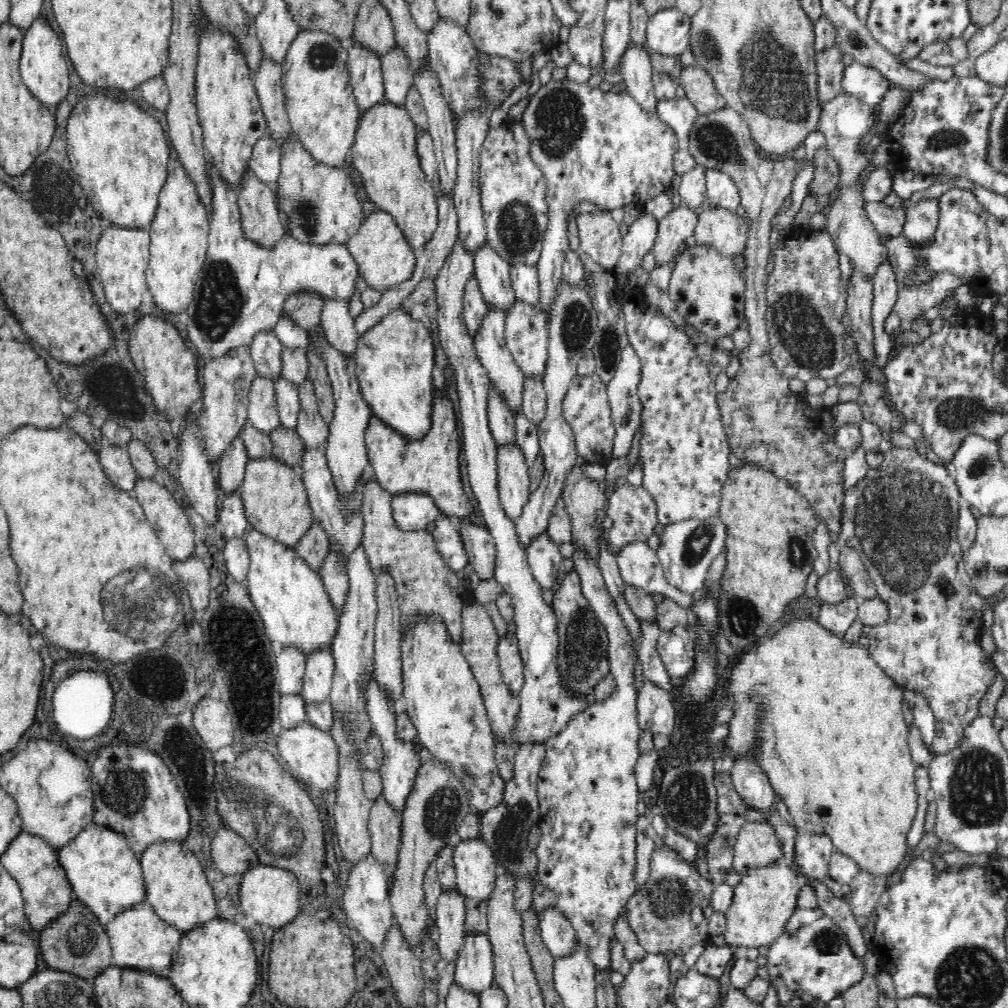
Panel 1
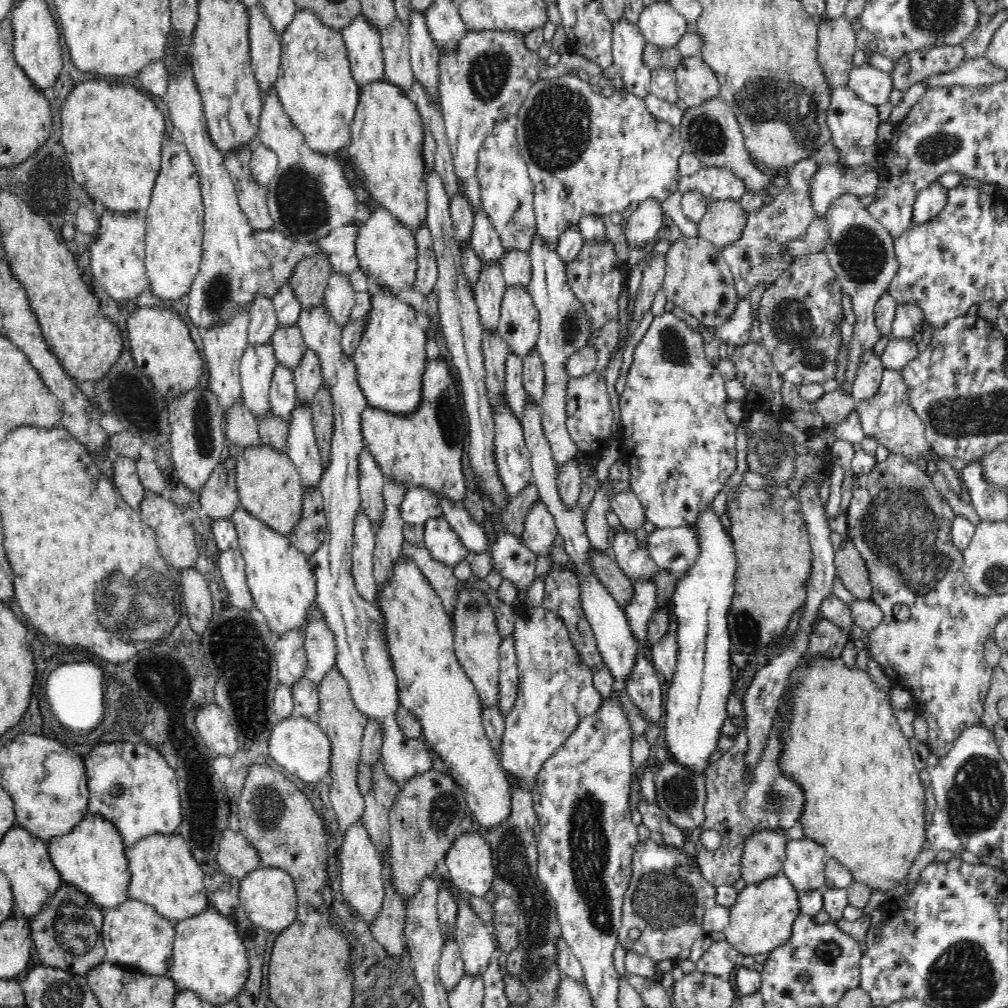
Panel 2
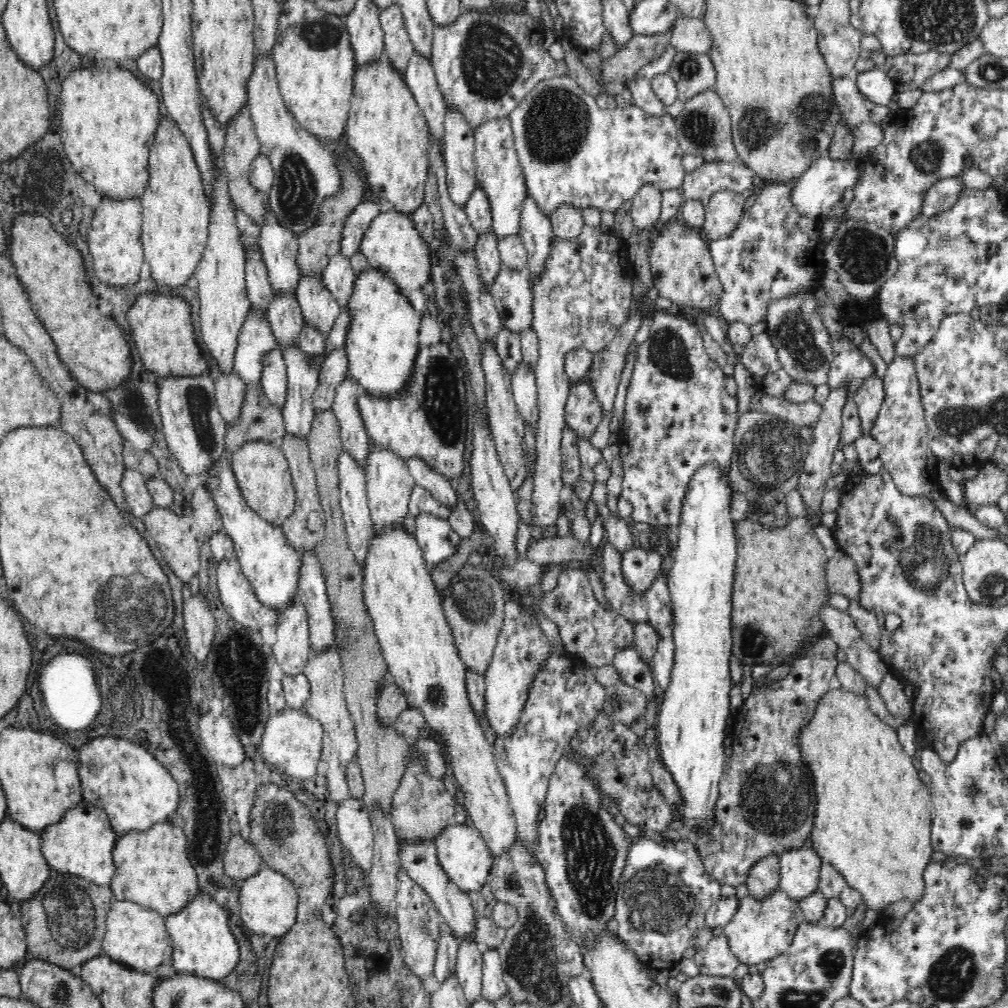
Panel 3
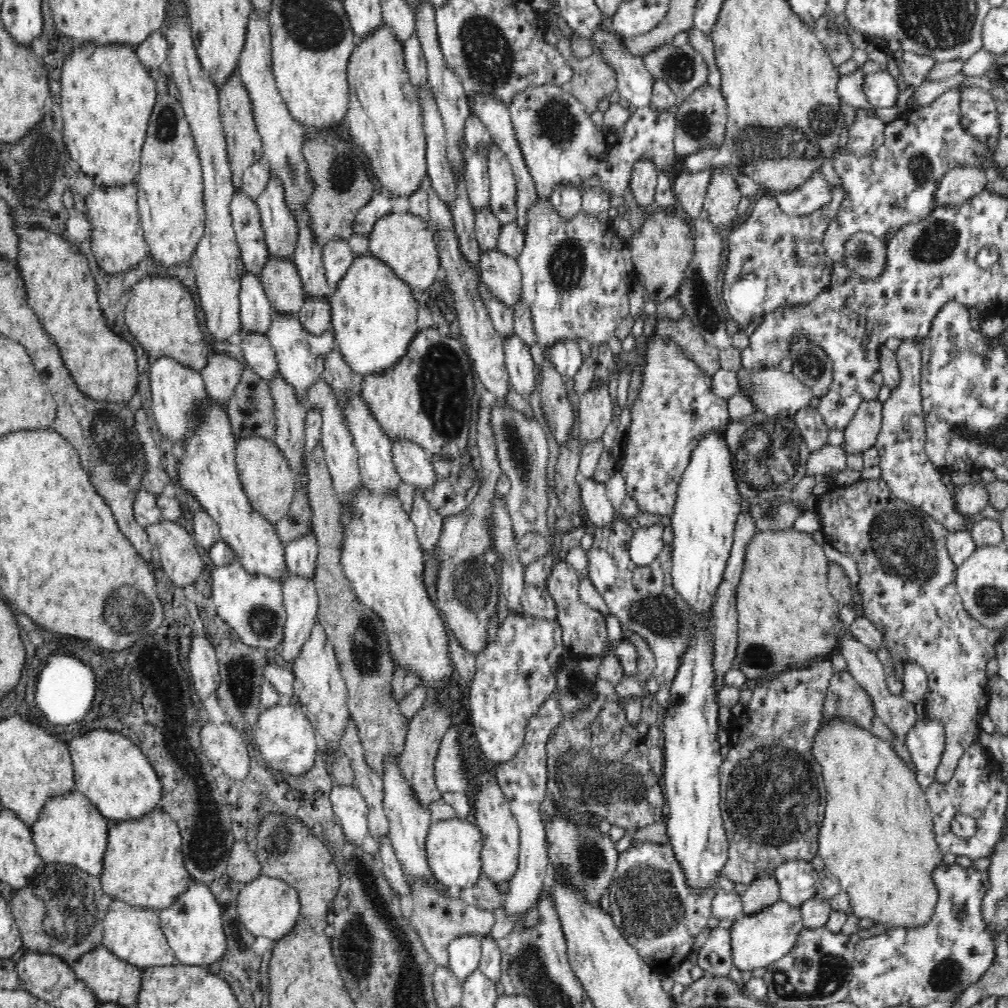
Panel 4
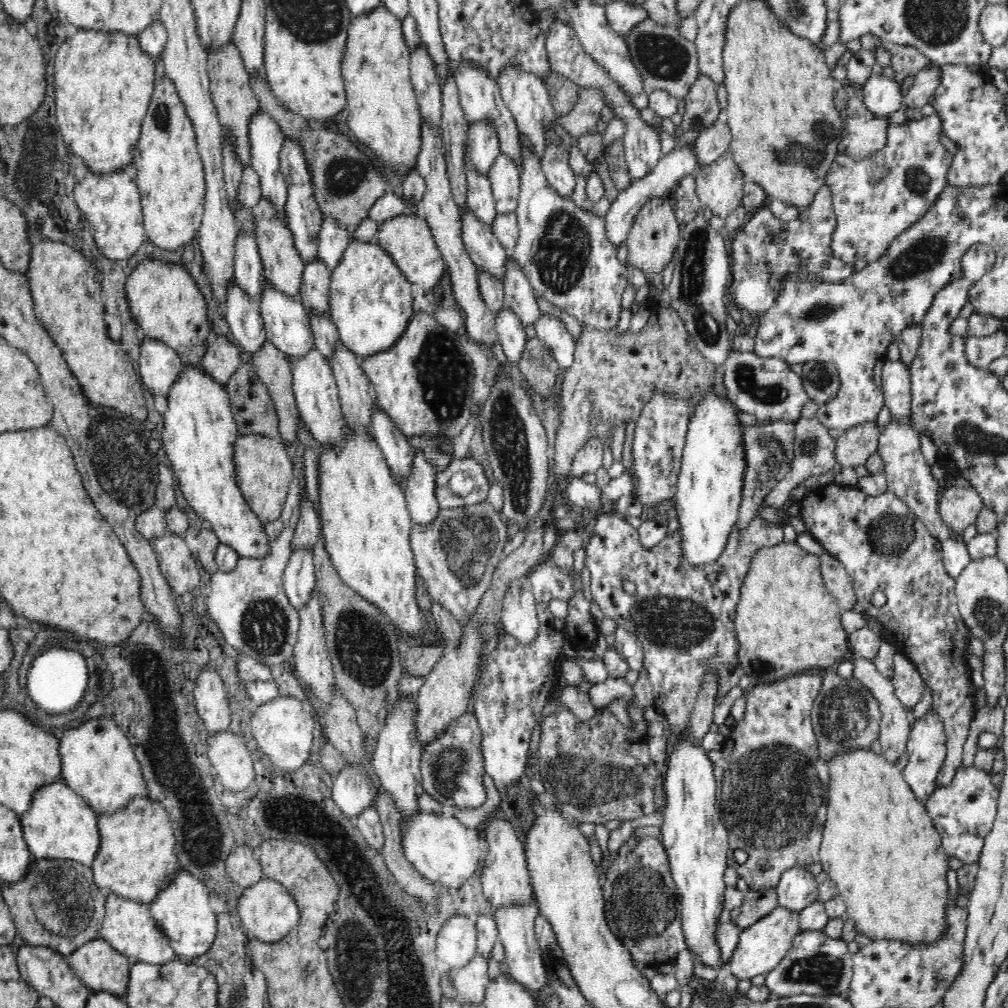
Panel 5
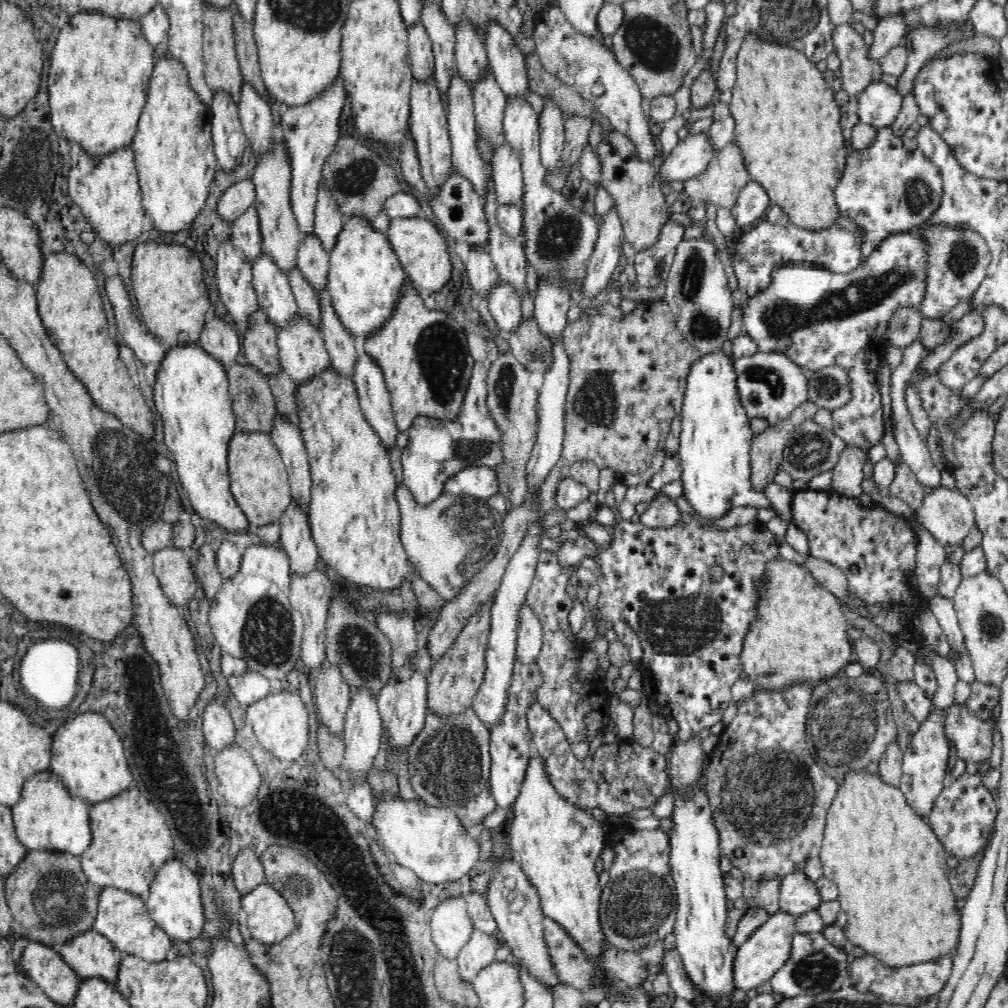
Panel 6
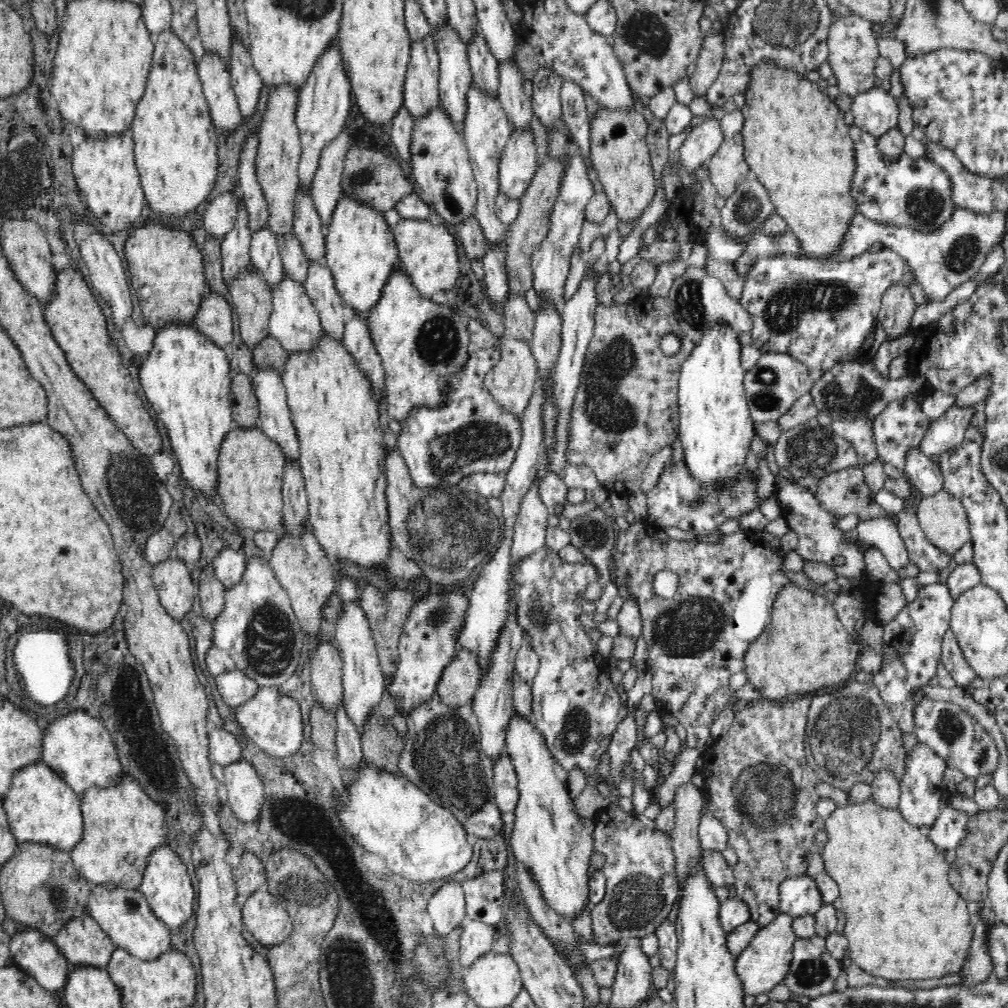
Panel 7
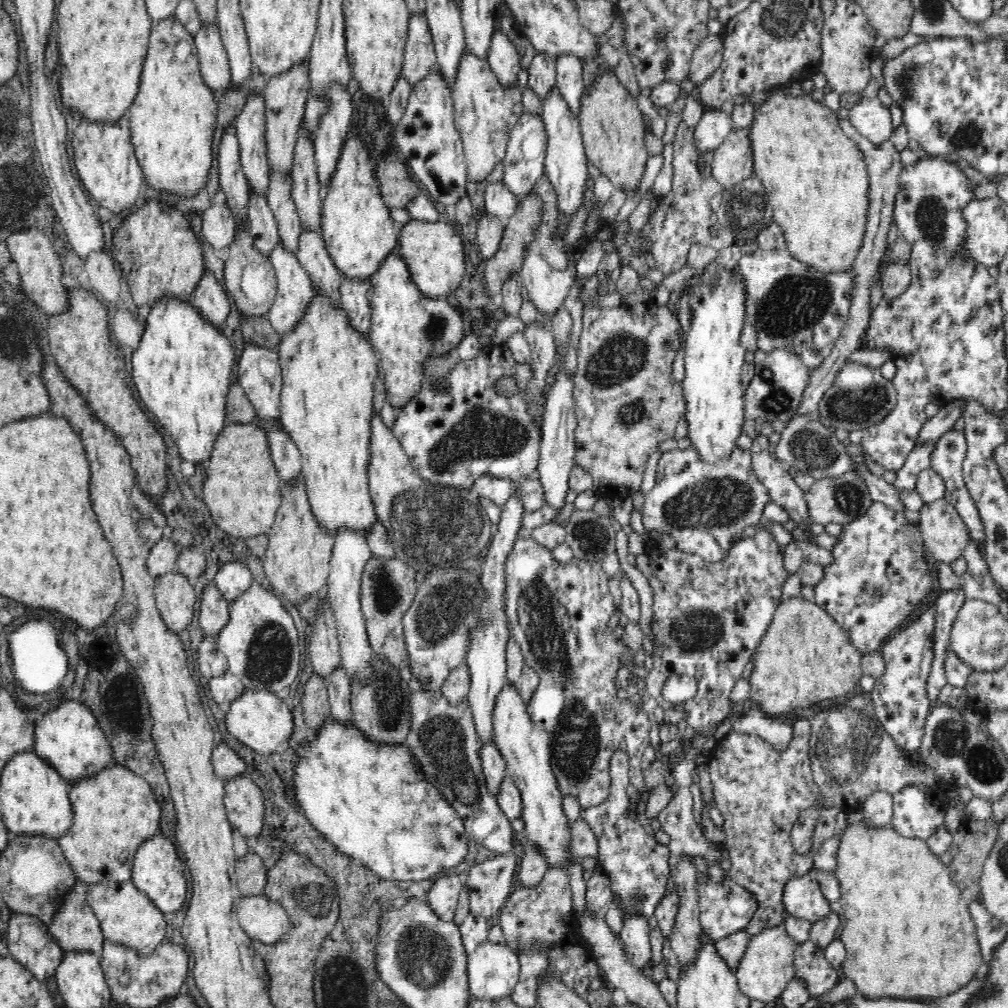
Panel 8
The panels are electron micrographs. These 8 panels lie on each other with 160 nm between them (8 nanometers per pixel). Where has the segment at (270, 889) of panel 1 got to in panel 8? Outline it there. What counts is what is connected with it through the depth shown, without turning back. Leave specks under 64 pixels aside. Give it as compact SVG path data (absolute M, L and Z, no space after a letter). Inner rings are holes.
M266 894L243 896L236 918L242 930L262 944L274 944L289 931L289 914Z

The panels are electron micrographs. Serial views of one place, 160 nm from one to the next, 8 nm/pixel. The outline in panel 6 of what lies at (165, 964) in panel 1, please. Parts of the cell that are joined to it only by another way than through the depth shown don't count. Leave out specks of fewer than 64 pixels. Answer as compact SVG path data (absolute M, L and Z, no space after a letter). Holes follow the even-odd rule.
M103 887L98 896L93 930L103 934L122 954L138 956L150 963L166 959L172 939L152 920L144 896L134 895L116 887Z

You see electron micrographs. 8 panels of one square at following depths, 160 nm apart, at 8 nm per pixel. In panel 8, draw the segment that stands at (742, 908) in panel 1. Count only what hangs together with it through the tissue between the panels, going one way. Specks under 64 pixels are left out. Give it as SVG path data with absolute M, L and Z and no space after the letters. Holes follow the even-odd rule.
M783 924L765 929L750 938L744 956L734 970L742 994L750 1000L760 1000L765 1004L776 1003L786 985L795 978L794 959L797 944L798 942L788 935Z

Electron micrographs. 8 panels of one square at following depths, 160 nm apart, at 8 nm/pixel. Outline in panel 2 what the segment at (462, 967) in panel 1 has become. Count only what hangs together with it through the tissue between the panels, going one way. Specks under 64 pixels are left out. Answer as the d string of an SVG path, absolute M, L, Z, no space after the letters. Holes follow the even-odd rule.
M442 864L434 868L428 877L436 881L438 888L444 885L456 903L455 940L460 948L465 972L484 974L490 960L498 954L492 929L474 912L459 888L452 884Z

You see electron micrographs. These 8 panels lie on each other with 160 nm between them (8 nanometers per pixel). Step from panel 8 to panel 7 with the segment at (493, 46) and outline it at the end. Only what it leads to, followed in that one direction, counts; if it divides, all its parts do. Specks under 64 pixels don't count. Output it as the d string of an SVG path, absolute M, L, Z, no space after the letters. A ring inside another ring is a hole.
M498 60L498 98L502 103L502 109L506 112L514 130L530 128L533 116L530 99L524 95L522 89L523 74L515 61Z

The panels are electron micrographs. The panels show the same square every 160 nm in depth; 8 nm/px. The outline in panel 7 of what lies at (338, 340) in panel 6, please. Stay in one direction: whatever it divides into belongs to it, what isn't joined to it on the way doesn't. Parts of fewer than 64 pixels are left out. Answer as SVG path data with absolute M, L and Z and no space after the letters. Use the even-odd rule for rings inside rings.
M308 260L308 272L303 283L306 294L318 311L323 330L335 340L343 340L345 319L350 310L335 288L332 271L323 261Z

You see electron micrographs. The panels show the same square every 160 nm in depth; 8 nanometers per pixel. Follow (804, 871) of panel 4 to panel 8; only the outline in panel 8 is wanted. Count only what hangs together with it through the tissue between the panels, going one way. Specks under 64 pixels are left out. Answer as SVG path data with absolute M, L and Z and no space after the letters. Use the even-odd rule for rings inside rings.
M812 868L805 876L793 878L786 883L783 903L788 914L815 923L834 913L830 901L821 891L817 874L818 871Z

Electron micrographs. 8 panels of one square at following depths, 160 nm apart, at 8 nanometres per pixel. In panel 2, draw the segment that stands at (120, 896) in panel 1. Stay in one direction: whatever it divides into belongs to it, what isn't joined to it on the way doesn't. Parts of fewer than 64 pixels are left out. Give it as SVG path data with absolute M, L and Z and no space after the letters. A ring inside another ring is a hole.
M88 810L68 834L55 835L46 840L46 843L50 861L56 867L62 882L73 884L85 892L94 904L102 908L102 912L129 900L126 897L130 882L126 846L118 829L108 819Z

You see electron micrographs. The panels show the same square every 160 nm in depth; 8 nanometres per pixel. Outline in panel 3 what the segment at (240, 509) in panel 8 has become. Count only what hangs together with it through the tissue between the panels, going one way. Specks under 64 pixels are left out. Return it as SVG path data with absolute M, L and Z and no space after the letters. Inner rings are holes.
M248 441L238 450L231 452L231 456L231 470L235 474L235 479L248 506L267 522L275 525L284 522L294 512L296 497L288 461L286 461L280 444Z

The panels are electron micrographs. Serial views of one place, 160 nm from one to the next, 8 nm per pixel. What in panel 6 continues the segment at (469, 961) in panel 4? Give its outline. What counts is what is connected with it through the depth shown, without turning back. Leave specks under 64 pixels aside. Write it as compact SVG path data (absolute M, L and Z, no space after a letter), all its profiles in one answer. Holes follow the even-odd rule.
M450 894L448 898L445 898L440 906L434 908L430 926L431 937L439 954L450 959L457 958L460 948L468 942L470 934L473 932L473 922L470 920L470 915L467 911L465 897Z

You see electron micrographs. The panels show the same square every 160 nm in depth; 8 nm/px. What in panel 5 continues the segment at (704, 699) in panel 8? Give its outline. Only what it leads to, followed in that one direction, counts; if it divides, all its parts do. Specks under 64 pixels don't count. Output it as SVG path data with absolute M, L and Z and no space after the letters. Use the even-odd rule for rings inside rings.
M618 513L614 515L599 514L593 532L594 535L589 539L585 549L585 567L587 568L586 570L591 573L591 593L593 600L596 601L596 604L598 604L605 617L612 619L616 625L620 625L620 627L624 628L626 631L634 634L639 643L642 644L644 650L643 669L646 670L648 681L650 681L650 685L652 685L655 697L654 705L662 708L664 718L666 718L666 722L668 722L670 731L678 735L686 728L687 716L690 716L690 712L692 712L694 708L698 693L702 688L703 680L706 678L706 675L715 676L716 683L718 683L718 686L716 686L716 696L714 696L714 706L719 705L720 701L725 697L725 694L731 688L738 685L739 676L742 670L740 660L738 659L739 643L735 634L734 618L740 600L742 583L750 568L751 558L761 548L770 547L782 542L784 534L783 527L778 525L774 526L771 522L764 520L760 516L756 516L750 520L750 522L746 524L746 528L738 528L737 525L734 525L732 532L730 532L728 536L728 540L726 540L726 546L722 554L720 554L714 562L702 564L702 566L691 566L691 564L685 562L685 559L682 559L683 547L681 546L681 542L683 538L681 530L678 528L671 528L666 536L652 548L643 548L641 546L641 542L639 542L639 532ZM716 570L719 570L719 573L717 577L713 579L711 576ZM733 667L735 667L735 669L733 669Z

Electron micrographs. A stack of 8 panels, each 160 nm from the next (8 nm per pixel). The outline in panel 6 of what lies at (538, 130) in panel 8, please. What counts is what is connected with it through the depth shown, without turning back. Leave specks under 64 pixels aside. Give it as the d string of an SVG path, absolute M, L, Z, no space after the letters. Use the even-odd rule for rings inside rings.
M507 141L497 149L491 169L499 204L517 205L524 190L524 172L520 156Z

